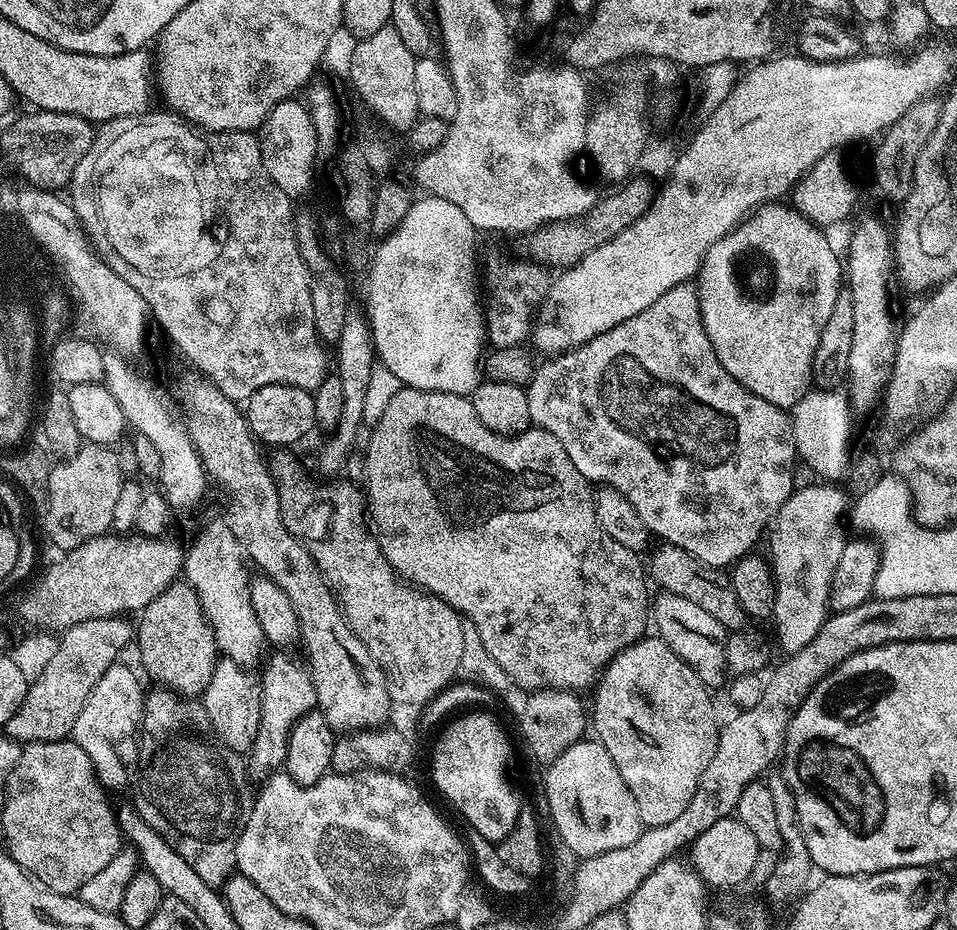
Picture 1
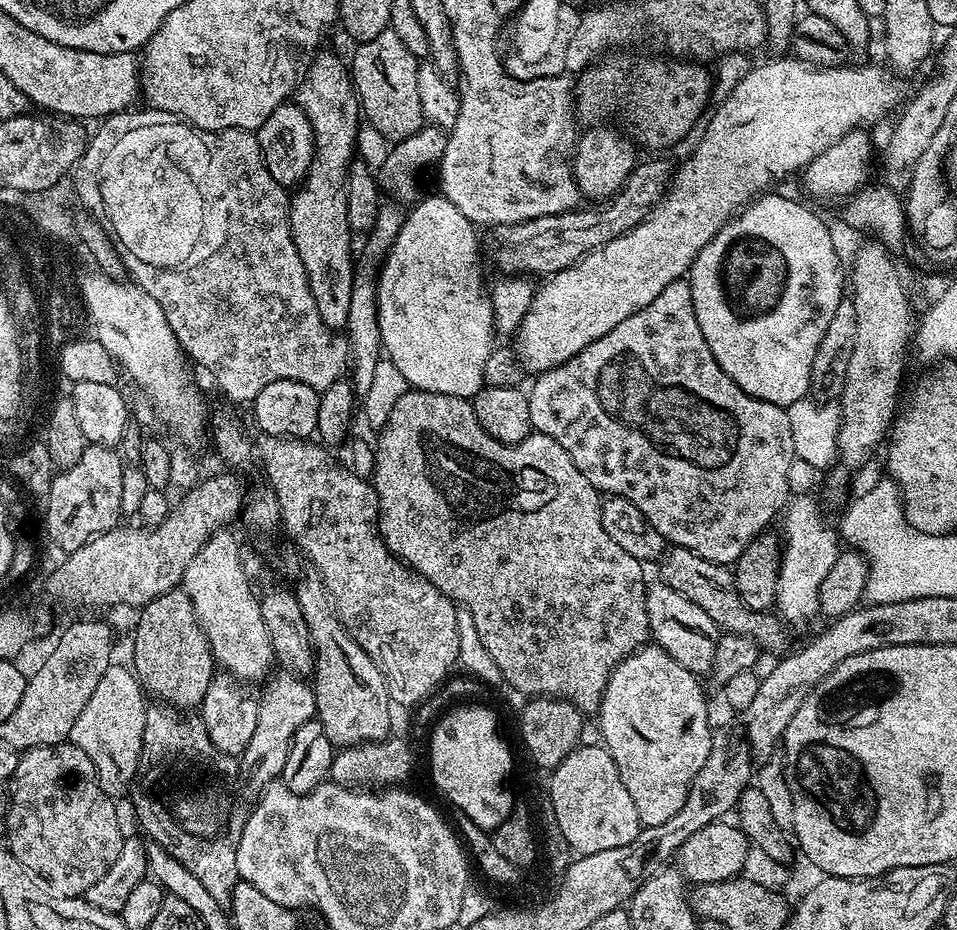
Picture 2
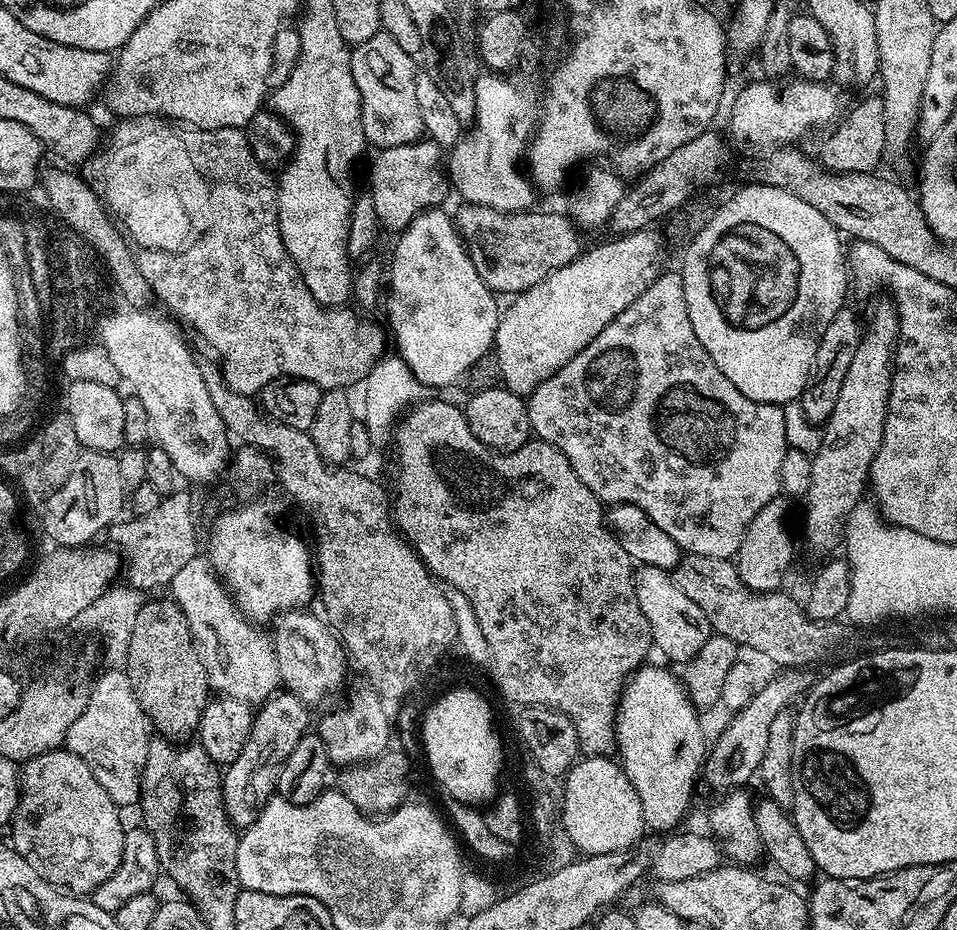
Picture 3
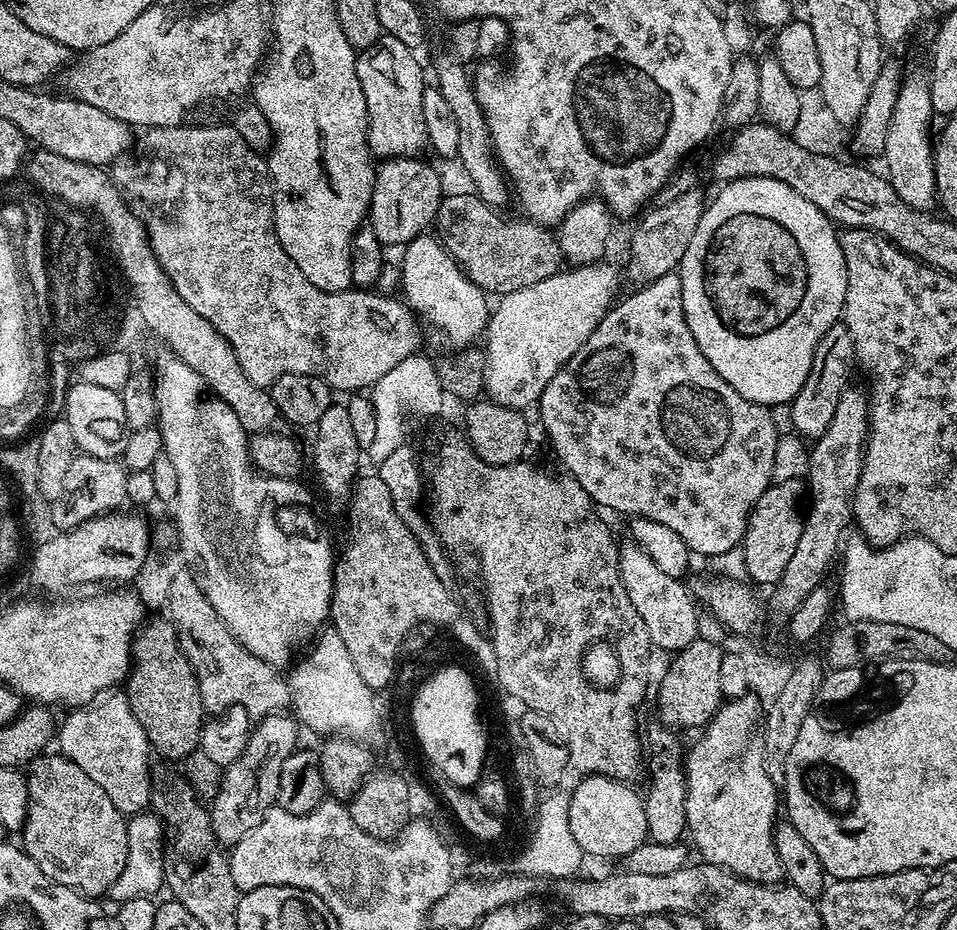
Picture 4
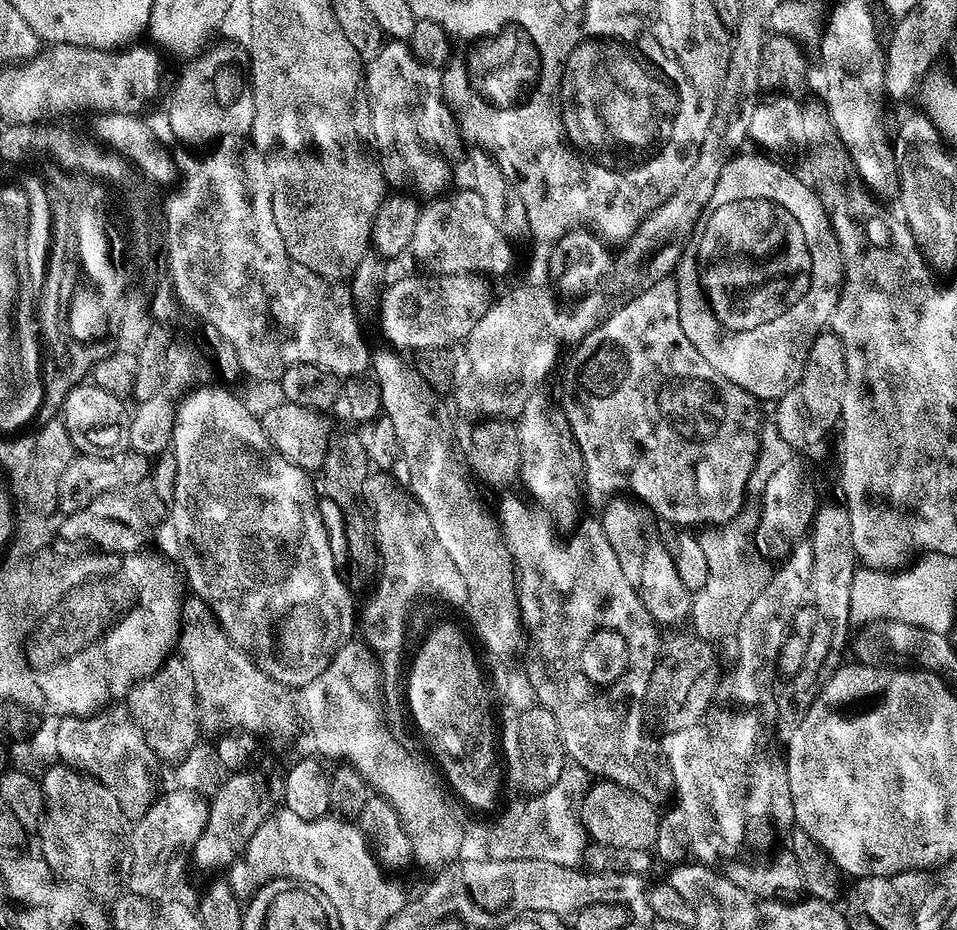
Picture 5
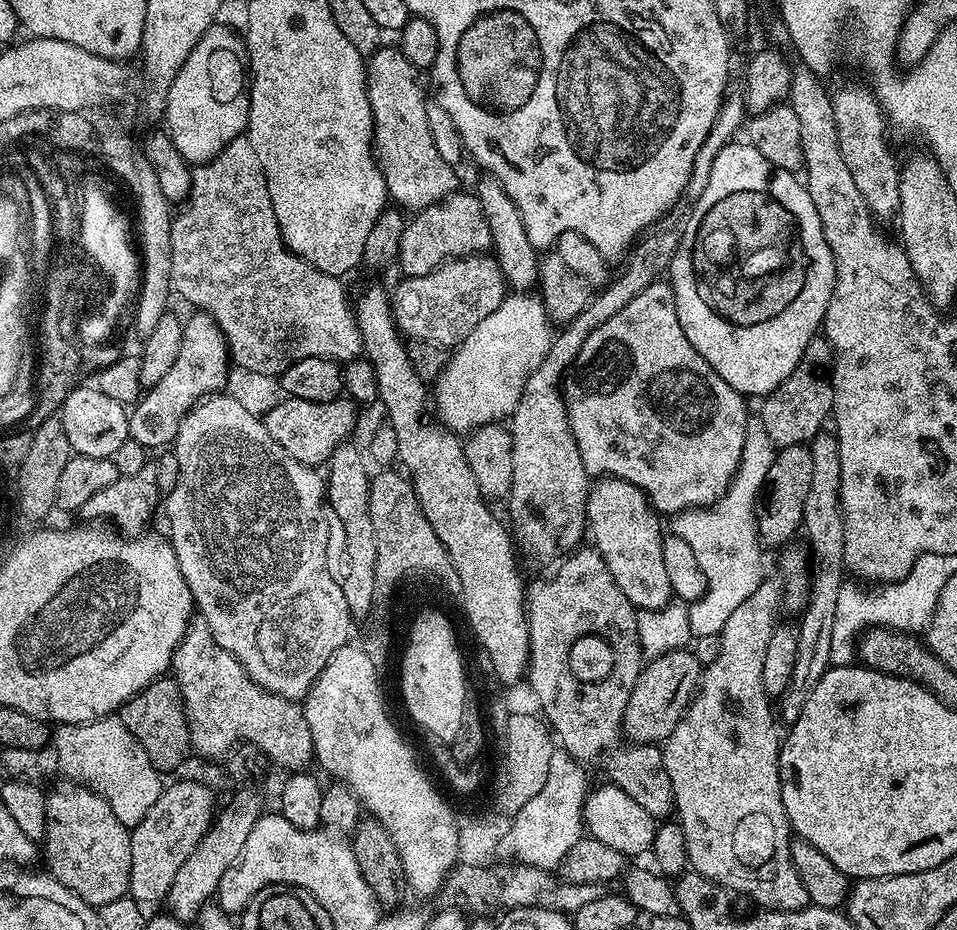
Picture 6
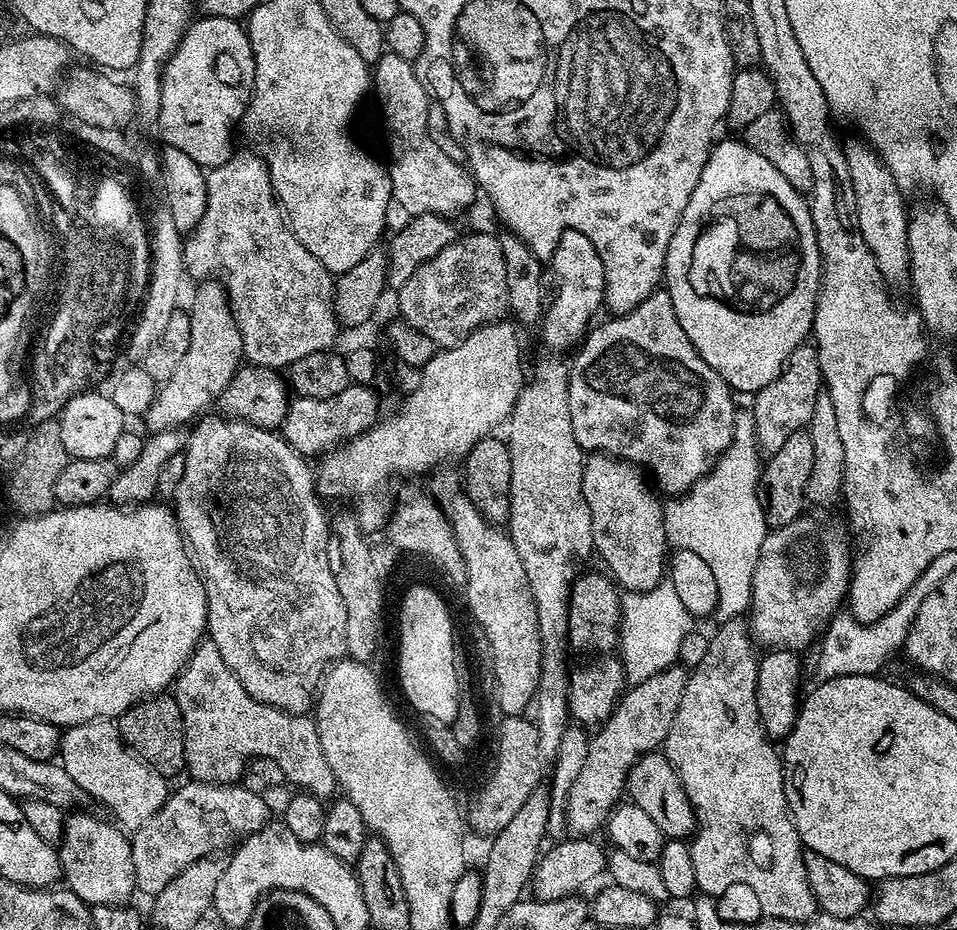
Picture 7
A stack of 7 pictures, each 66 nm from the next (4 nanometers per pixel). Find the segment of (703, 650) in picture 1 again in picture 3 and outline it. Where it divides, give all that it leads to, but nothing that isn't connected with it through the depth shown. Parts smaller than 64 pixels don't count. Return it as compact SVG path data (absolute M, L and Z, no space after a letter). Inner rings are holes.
M640 568L634 572L636 585L636 597L642 614L646 614L646 622L652 631L653 645L664 656L677 660L680 666L687 664L702 650L702 646L713 635L710 622L706 614L702 614L701 608L691 598L686 598L682 590L673 582L671 575L660 568Z

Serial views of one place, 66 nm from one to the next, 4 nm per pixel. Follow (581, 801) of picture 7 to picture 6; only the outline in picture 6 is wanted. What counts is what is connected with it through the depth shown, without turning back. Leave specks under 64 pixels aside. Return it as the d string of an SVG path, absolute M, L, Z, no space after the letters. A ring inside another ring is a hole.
M676 649L672 652L665 652L663 655L653 657L643 669L640 680L636 684L634 694L626 706L623 727L633 736L633 741L642 744L656 744L668 739L671 732L678 726L678 722L684 719L685 711L694 699L694 693L699 691L702 679L702 665L689 649Z

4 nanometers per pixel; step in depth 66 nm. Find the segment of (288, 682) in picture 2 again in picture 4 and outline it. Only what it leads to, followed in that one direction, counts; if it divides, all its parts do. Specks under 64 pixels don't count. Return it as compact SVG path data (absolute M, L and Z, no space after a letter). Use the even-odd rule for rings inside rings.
M279 711L265 716L253 727L246 742L246 750L242 750L240 757L231 766L223 769L215 796L210 800L212 829L221 845L237 844L274 807L282 778L282 766L286 766L286 758L297 751L296 739L300 732L302 728L295 715Z

